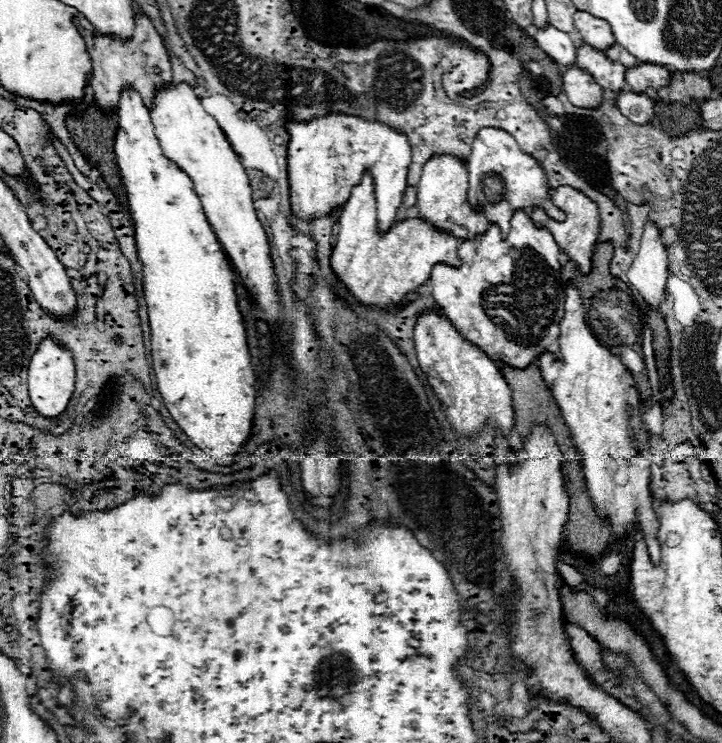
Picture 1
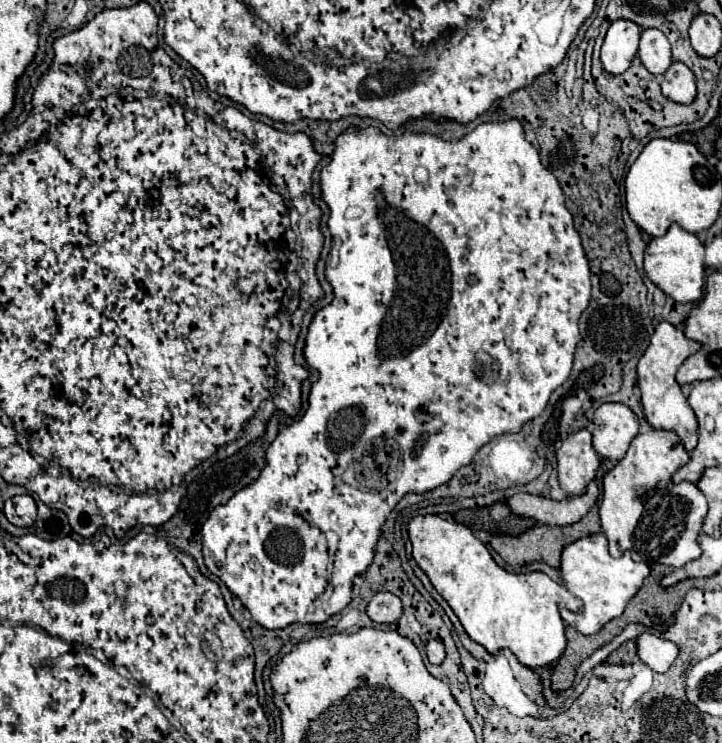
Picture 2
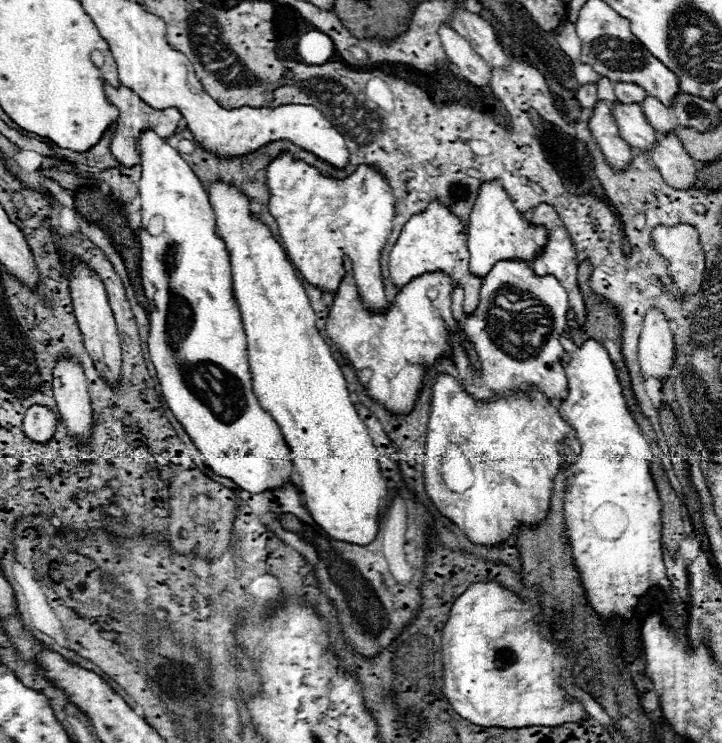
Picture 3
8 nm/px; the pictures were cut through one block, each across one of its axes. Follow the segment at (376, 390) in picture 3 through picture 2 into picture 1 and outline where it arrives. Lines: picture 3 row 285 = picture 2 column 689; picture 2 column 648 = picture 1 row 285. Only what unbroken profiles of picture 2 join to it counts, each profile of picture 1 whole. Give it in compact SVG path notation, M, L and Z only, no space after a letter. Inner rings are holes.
M366 172L362 176L362 182L352 188L348 202L340 210L340 232L330 256L330 268L334 276L366 308L398 310L400 306L404 306L404 298L408 294L418 292L418 288L424 286L436 264L442 262L456 268L462 264L456 254L460 240L450 234L436 232L420 218L408 218L400 224L394 224L382 236L376 232L376 224L378 216L374 182Z

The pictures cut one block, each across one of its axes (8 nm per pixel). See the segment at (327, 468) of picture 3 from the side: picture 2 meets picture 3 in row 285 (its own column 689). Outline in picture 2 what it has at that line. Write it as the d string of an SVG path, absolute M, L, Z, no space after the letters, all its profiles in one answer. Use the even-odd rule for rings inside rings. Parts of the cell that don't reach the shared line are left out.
M672 224L664 236L648 242L644 252L644 272L660 290L664 290L664 294L672 296L674 300L682 304L696 302L700 300L704 288L704 244L696 238L696 234Z

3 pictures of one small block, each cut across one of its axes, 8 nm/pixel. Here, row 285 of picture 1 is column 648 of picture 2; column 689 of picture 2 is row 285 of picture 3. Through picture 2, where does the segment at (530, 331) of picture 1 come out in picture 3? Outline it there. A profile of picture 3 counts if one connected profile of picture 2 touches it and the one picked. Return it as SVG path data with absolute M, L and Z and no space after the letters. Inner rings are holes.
M502 260L484 278L480 290L480 304L474 314L454 312L460 328L470 338L480 368L474 368L466 350L454 346L454 364L464 386L486 384L496 394L504 394L522 384L538 386L550 400L564 400L568 396L568 382L560 358L560 334L566 330L568 320L568 292L554 276L536 276L534 270L522 260Z

